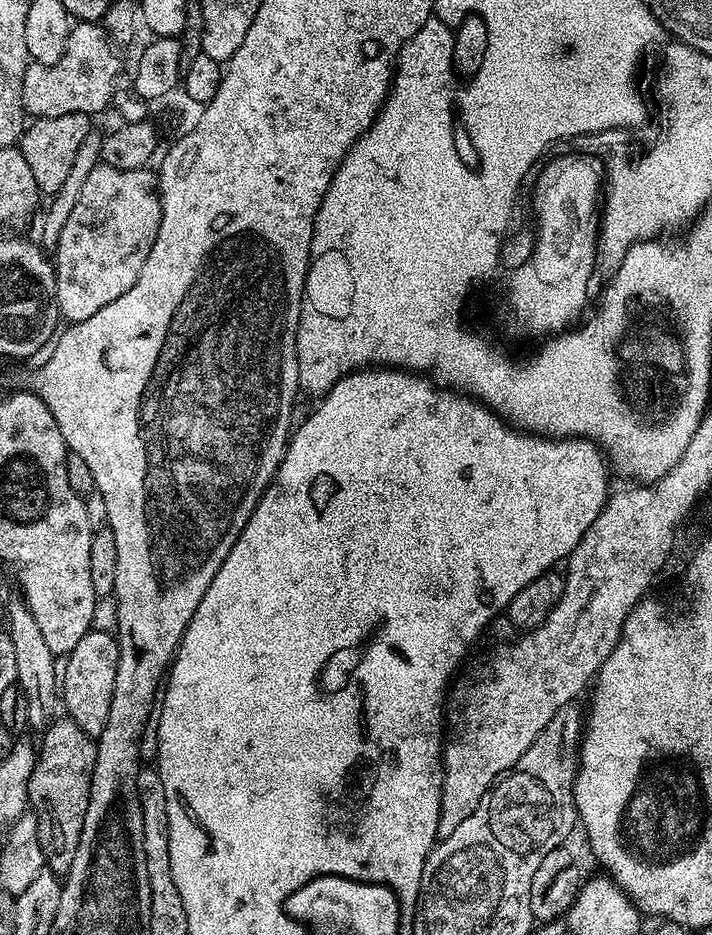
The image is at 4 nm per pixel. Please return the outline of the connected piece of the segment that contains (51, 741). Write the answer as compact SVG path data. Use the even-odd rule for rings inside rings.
M67 718L53 719L52 723L43 729L41 736L44 737L38 740L36 765L28 783L28 802L38 822L38 842L42 846L47 871L66 874L70 870L70 862L74 862L74 850L78 850L78 842L82 838L84 815L90 802L90 782L94 774L96 740L90 734L86 734L86 730L78 726L78 722Z

